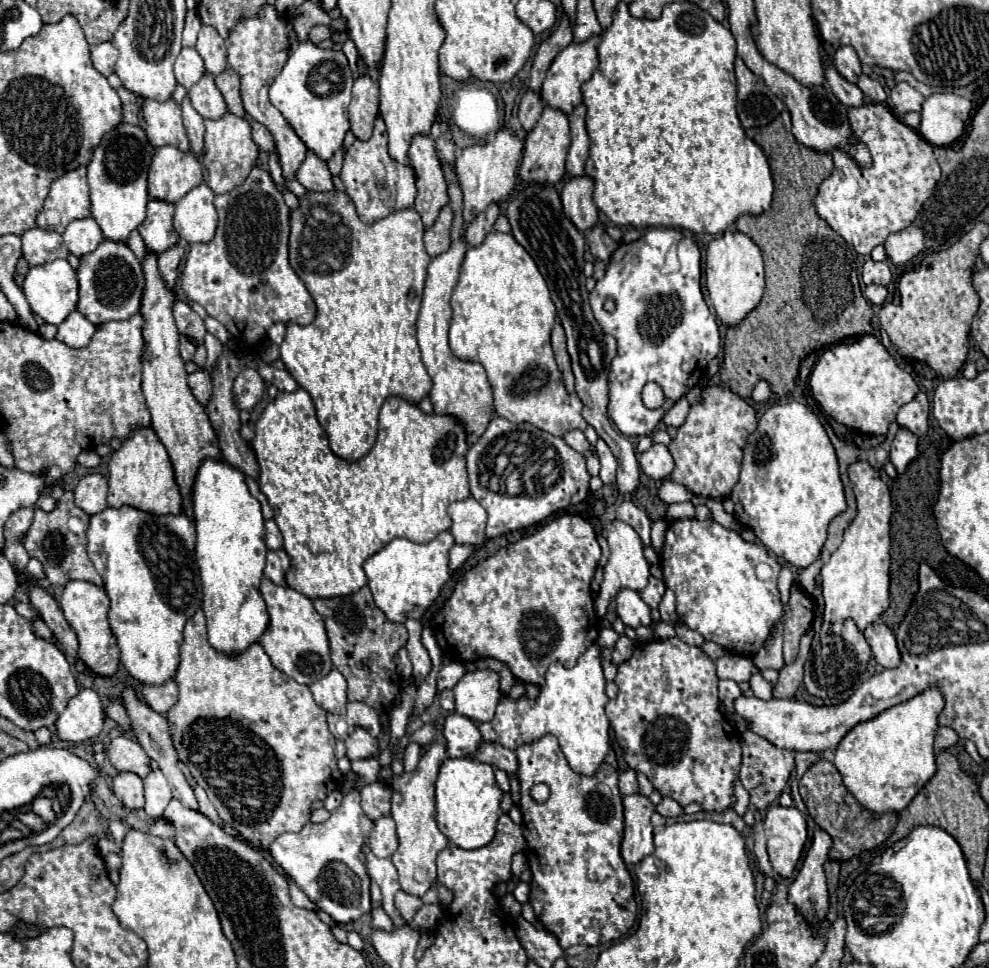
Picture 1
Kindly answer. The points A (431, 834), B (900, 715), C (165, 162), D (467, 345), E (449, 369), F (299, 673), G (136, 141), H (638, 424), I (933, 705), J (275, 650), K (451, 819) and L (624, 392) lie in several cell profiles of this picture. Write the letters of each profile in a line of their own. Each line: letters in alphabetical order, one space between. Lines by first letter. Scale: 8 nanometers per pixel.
A
B I
C
D
E
F J
G
H L
K

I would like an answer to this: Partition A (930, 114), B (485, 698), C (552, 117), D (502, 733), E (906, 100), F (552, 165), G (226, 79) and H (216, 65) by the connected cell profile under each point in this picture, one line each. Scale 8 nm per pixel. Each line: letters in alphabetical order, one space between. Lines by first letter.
A
B
C F
D
E
G
H

